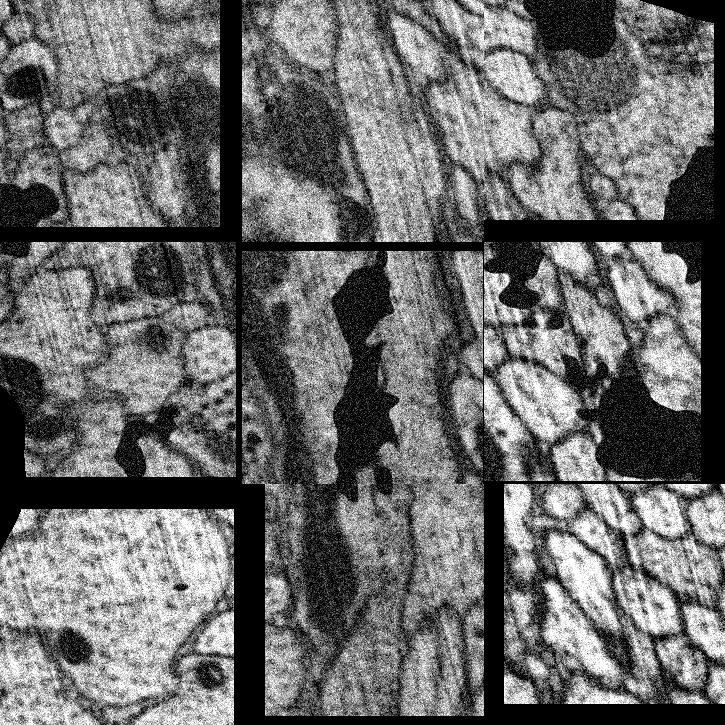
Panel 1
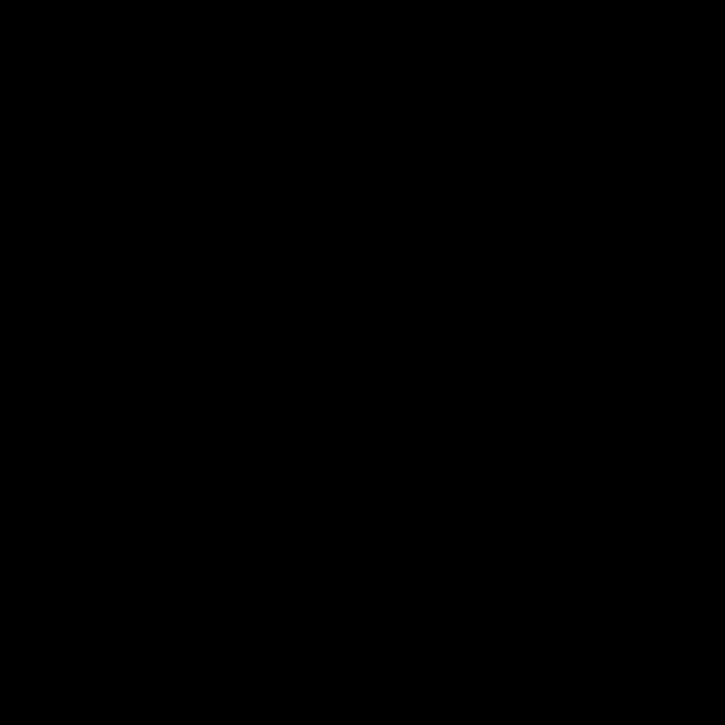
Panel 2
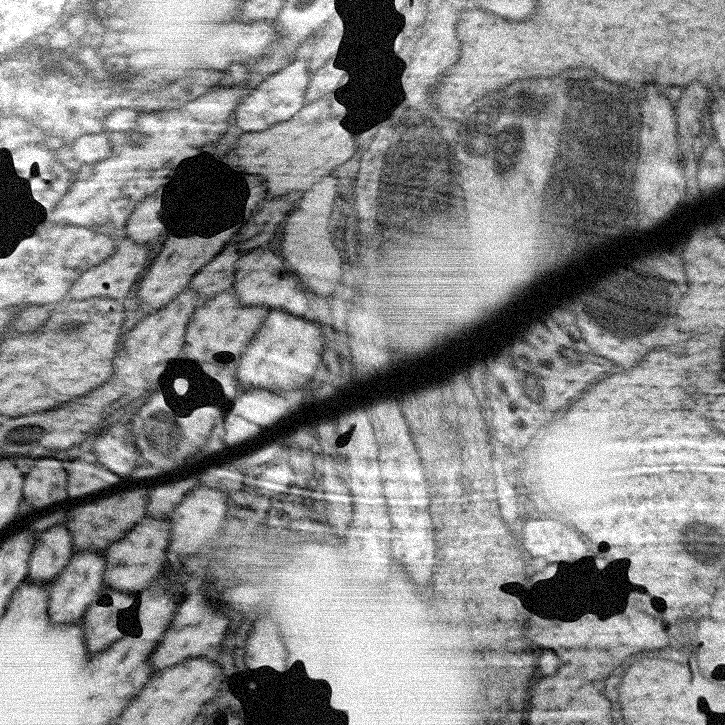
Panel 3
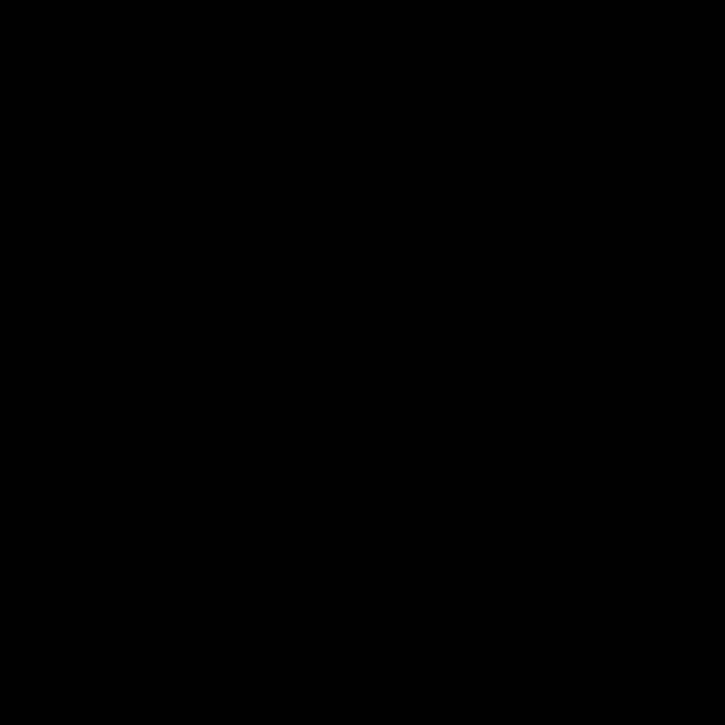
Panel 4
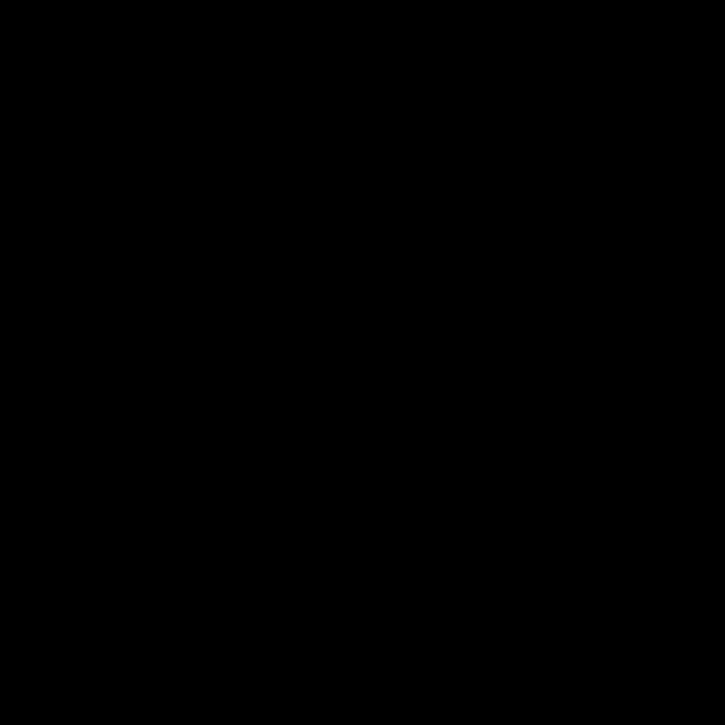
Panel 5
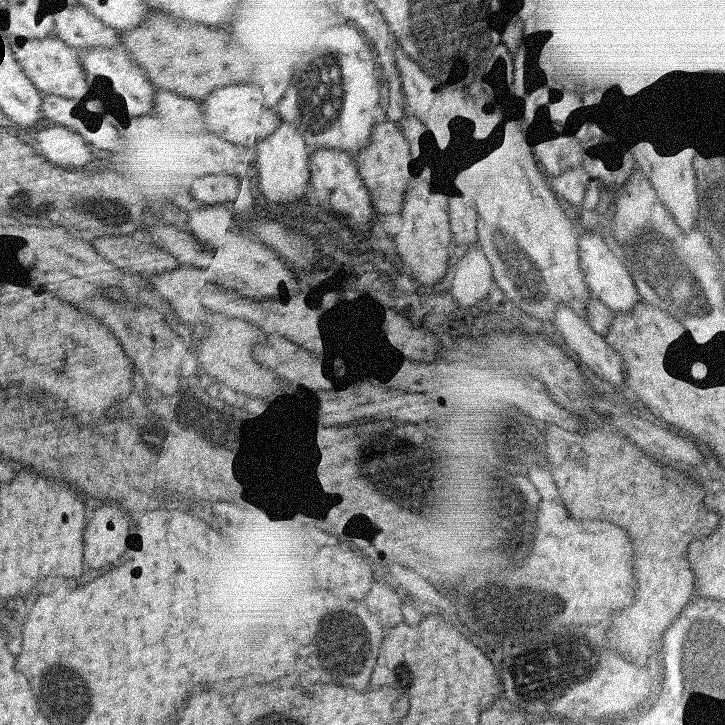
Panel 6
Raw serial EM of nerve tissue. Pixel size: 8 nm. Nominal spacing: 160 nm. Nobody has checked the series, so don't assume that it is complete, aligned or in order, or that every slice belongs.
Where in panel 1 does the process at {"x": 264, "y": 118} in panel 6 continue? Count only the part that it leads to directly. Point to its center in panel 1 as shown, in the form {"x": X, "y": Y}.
{"x": 579, "y": 466}

